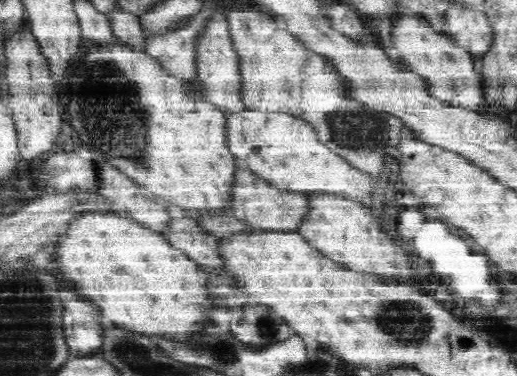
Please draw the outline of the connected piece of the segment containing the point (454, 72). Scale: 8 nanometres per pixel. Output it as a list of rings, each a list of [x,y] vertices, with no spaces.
[[[405,16],[393,28],[393,46],[411,70],[427,79],[429,92],[450,106],[469,110],[494,110],[488,100],[487,78],[479,69],[480,58],[462,47],[453,35],[437,32],[429,22]]]

